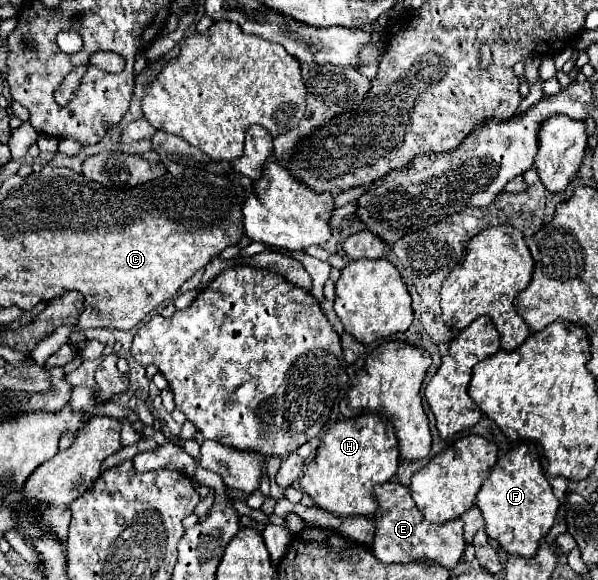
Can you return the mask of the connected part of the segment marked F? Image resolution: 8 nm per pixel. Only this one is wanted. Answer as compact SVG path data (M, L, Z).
M524 442L508 450L498 458L490 476L484 480L476 506L480 508L486 520L486 534L508 554L534 556L540 540L552 528L558 512L558 498L552 492L552 486L546 480L546 474L540 466L540 452L534 442Z

